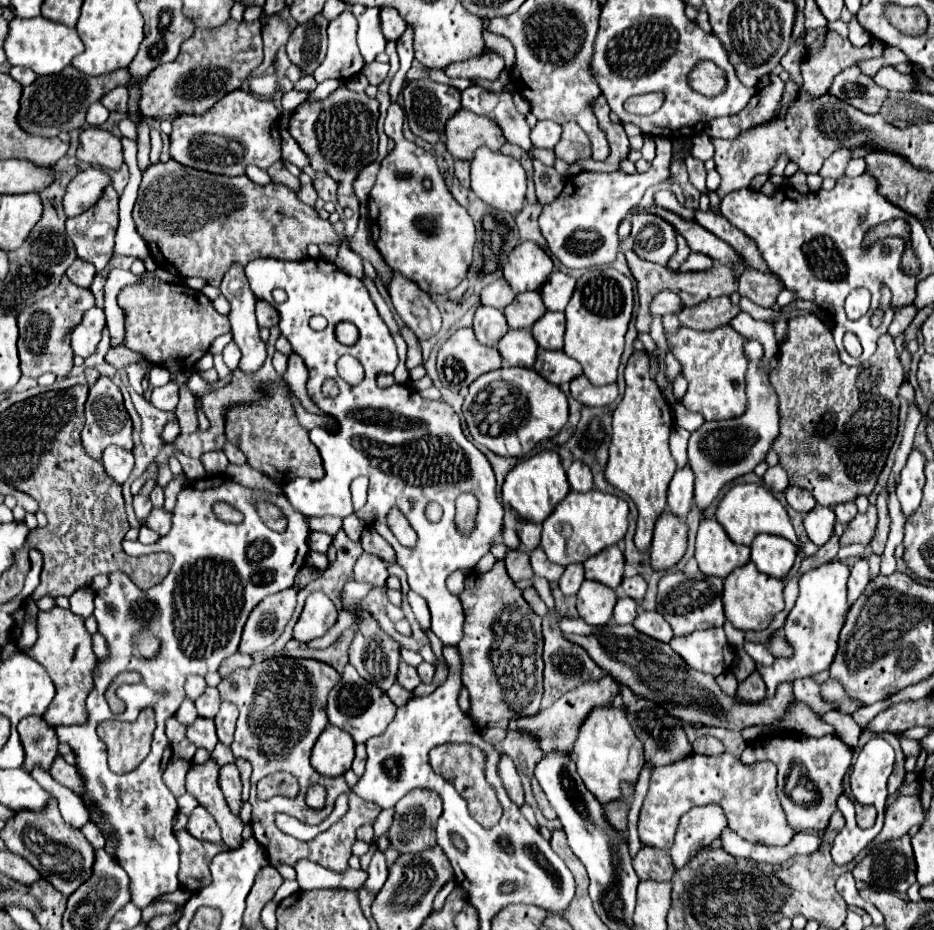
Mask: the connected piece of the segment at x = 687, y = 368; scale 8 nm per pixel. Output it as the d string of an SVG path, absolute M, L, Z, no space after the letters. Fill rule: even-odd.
M720 326L708 332L680 328L676 334L666 334L670 352L680 360L682 372L688 380L688 390L682 404L690 412L700 412L706 420L736 418L746 410L746 370L744 336L730 326Z

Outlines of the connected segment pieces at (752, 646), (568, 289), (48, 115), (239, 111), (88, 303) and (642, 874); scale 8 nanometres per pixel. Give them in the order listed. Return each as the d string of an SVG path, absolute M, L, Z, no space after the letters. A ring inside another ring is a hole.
M745 642L745 651L754 658L756 664L764 664L764 666L770 666L774 662L774 656L768 652L768 646L761 643Z
M554 270L540 290L546 308L552 312L564 312L566 304L570 302L570 296L574 292L574 286L576 286L576 280L572 276L564 274L560 270Z
M74 66L64 68L60 74L52 76L40 76L34 84L26 86L20 100L20 114L18 122L28 134L38 136L58 136L60 132L70 132L84 126L84 116L90 104L98 102L106 92L110 92L116 86L128 86L132 82L128 68L120 68L112 74L104 76L86 76Z
M234 90L200 116L184 114L172 120L170 156L180 164L212 174L240 176L248 164L266 170L282 158L278 116L280 112L272 100L262 100L246 90Z
M66 276L58 284L58 288L38 300L36 304L24 308L18 314L18 326L20 326L20 340L18 340L18 356L20 356L20 370L24 376L38 378L44 372L52 372L58 378L68 376L72 370L72 348L70 348L70 334L76 324L80 324L86 310L90 310L94 304L94 294L88 288L80 288L72 284Z
M642 846L634 858L634 870L640 880L670 880L674 866L668 852Z

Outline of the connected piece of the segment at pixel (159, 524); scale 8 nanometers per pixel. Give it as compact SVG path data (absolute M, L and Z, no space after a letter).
M154 508L150 514L148 514L148 518L144 520L144 526L146 528L150 528L150 530L154 530L154 532L158 532L160 536L164 536L164 534L168 534L168 530L170 530L170 514L164 510L164 508Z

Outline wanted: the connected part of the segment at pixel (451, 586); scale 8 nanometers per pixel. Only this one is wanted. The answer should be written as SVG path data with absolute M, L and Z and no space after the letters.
M456 570L456 572L452 572L448 576L446 586L448 586L448 590L452 594L460 594L464 590L464 578L466 578L466 574L468 574L468 570Z

